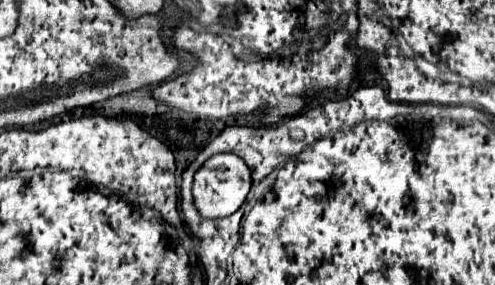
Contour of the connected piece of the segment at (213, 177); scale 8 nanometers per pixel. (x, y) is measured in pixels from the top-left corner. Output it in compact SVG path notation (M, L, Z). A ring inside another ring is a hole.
M217 154L215 158L209 158L195 174L193 180L195 206L201 212L201 216L209 220L229 216L245 202L249 188L251 188L251 174L245 162L235 154Z

